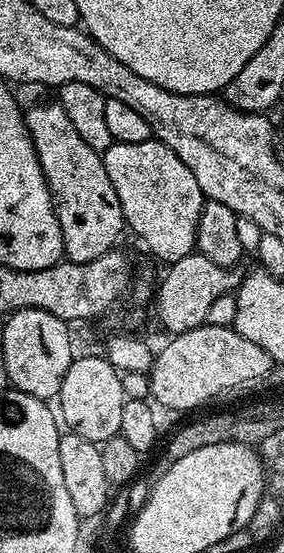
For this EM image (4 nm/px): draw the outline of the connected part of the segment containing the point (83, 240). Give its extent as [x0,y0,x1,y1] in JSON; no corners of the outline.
[24,100,127,263]

